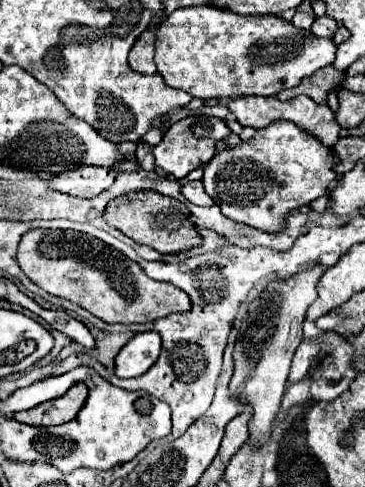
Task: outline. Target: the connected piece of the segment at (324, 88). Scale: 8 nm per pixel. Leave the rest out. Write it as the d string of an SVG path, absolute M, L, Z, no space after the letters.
M331 64L329 68L321 68L313 76L307 76L303 80L303 85L289 88L289 90L281 90L279 98L281 100L291 100L295 96L305 94L305 96L309 96L311 100L315 100L319 104L327 104L329 92L339 88L343 84L343 80L345 80L345 72L333 68L333 64Z

